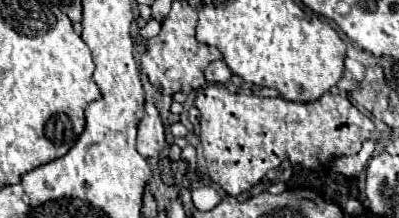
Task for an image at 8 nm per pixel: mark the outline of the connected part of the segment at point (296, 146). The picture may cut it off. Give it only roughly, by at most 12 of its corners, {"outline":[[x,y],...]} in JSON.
{"outline":[[198,90],[212,182],[322,170],[374,122],[336,90],[298,104]]}

